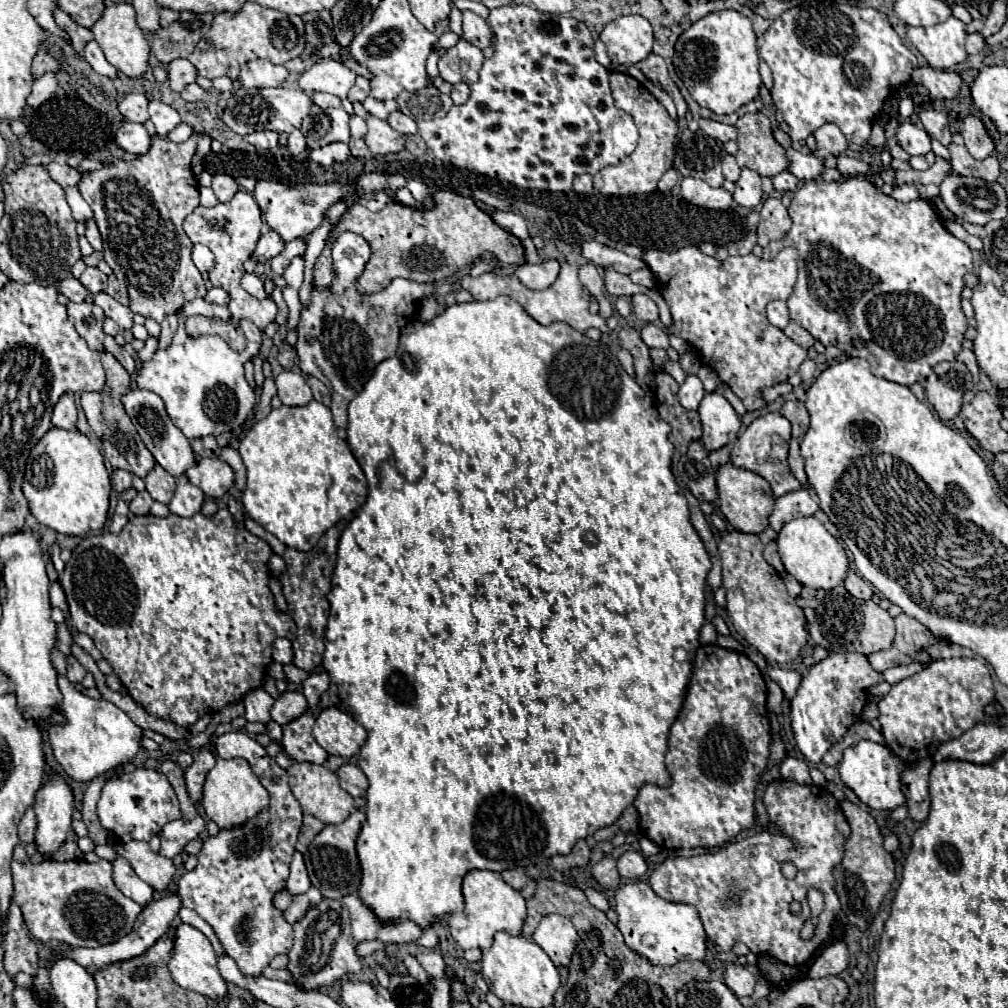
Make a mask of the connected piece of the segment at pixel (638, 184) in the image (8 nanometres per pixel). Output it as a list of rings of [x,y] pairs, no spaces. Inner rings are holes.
[[[610,71],[610,89],[612,89],[616,107],[622,109],[624,113],[632,115],[632,119],[640,131],[640,139],[638,139],[634,153],[628,155],[620,165],[606,167],[594,175],[594,191],[602,193],[602,195],[616,195],[616,197],[652,193],[652,191],[656,191],[656,185],[658,185],[660,177],[664,175],[664,171],[668,171],[672,167],[678,123],[648,93],[648,89],[644,85],[640,85],[634,77],[620,73],[620,71]]]

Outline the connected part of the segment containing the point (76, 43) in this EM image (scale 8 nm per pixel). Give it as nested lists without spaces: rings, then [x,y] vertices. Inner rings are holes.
[[[58,9],[58,25],[72,37],[72,47],[74,51],[82,53],[84,51],[84,45],[92,39],[92,31],[88,27],[82,27],[82,25],[76,25],[72,21],[72,17],[68,17],[68,13],[64,13],[62,9]]]

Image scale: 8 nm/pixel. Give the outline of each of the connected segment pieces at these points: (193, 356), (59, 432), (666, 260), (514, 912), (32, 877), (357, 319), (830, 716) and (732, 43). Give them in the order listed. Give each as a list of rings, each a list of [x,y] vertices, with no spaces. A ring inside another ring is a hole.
[[[192,299],[180,309],[180,325],[174,333],[168,349],[160,349],[154,357],[140,365],[136,375],[136,385],[140,389],[154,391],[162,397],[166,411],[174,425],[188,437],[220,435],[224,431],[238,431],[246,417],[252,413],[256,403],[256,393],[244,377],[244,363],[252,359],[262,345],[262,331],[252,325],[252,321],[240,319],[240,327],[248,339],[244,351],[232,351],[228,343],[218,335],[198,335],[190,337],[184,329],[184,319],[190,315],[206,315],[218,319],[230,319],[226,305],[214,305],[204,299]]]
[[[52,427],[30,453],[30,477],[22,489],[32,515],[60,535],[86,535],[106,525],[110,477],[100,449],[80,431]]]
[[[682,247],[678,251],[660,251],[660,249],[644,249],[640,257],[648,269],[654,273],[656,283],[662,291],[664,301],[670,307],[672,313],[672,325],[666,327],[670,335],[682,337],[688,341],[700,361],[714,369],[720,377],[720,381],[730,387],[748,409],[762,409],[766,403],[762,401],[762,391],[786,381],[800,363],[808,357],[806,349],[796,345],[790,337],[786,337],[778,327],[770,325],[766,319],[766,305],[774,299],[786,301],[794,289],[796,283],[796,261],[798,253],[792,247],[782,249],[772,261],[764,261],[756,255],[744,255],[744,257],[728,257],[726,261],[718,261],[716,257],[702,255],[698,247]]]
[[[480,869],[470,871],[464,877],[462,893],[464,893],[466,907],[462,913],[450,915],[448,931],[464,951],[472,949],[472,947],[480,947],[482,951],[490,949],[492,937],[496,931],[506,931],[510,935],[522,933],[522,923],[526,919],[526,901],[520,895],[520,891],[516,891],[508,883],[504,883],[500,873],[480,871]]]
[[[44,859],[41,863],[20,863],[12,861],[14,875],[14,903],[20,907],[28,931],[40,941],[60,941],[72,947],[100,947],[116,943],[132,931],[136,917],[142,907],[132,899],[124,897],[112,881],[112,863],[100,859],[98,863],[88,861],[54,861]]]
[[[356,233],[338,235],[332,247],[332,259],[336,267],[336,279],[332,287],[326,291],[312,289],[310,307],[300,311],[300,323],[298,323],[300,337],[296,343],[296,353],[298,353],[298,367],[302,369],[302,373],[320,379],[328,389],[332,389],[329,408],[334,415],[334,423],[338,429],[346,429],[348,403],[370,379],[374,367],[396,353],[400,327],[406,325],[408,319],[416,315],[422,297],[444,295],[446,285],[436,287],[432,283],[394,279],[390,287],[386,287],[380,293],[360,295],[356,291],[356,279],[364,271],[366,261],[370,259],[370,247]],[[318,335],[322,335],[322,343],[318,341]]]
[[[830,653],[824,661],[810,667],[808,675],[790,701],[790,721],[796,745],[810,763],[822,763],[824,753],[844,737],[848,727],[860,719],[862,707],[866,705],[866,691],[880,683],[882,675],[874,671],[860,653]]]
[[[716,11],[698,19],[676,41],[674,69],[692,99],[716,115],[730,115],[748,101],[758,97],[762,83],[758,73],[756,35],[752,21],[738,11]]]

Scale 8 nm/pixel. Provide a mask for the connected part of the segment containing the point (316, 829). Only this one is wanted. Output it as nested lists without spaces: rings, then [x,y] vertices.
[[[304,815],[304,825],[302,825],[302,831],[300,831],[300,835],[298,835],[296,849],[298,849],[300,853],[304,853],[304,851],[308,849],[308,845],[310,845],[310,841],[312,841],[322,829],[324,829],[324,823],[322,823],[322,821],[318,821],[318,819],[312,817],[312,815]]]

